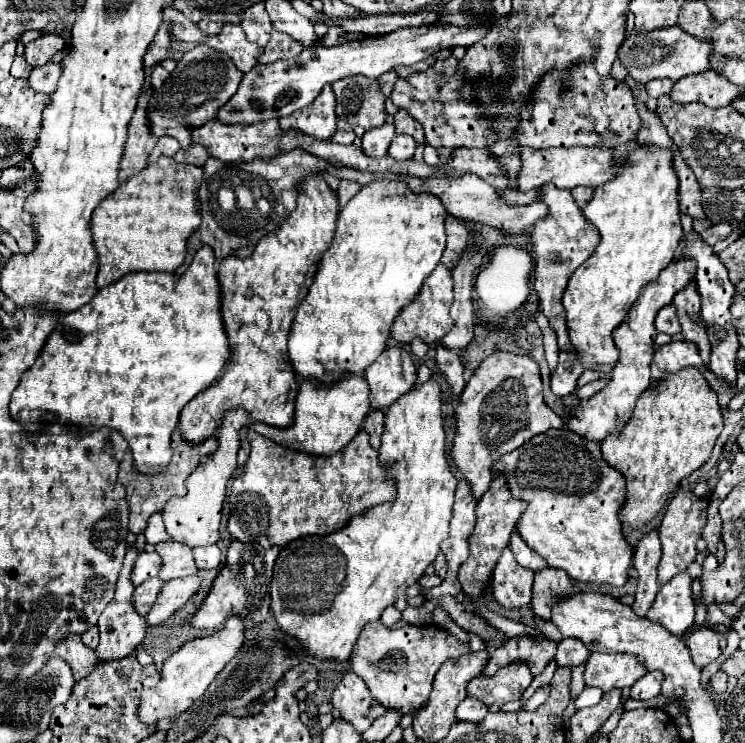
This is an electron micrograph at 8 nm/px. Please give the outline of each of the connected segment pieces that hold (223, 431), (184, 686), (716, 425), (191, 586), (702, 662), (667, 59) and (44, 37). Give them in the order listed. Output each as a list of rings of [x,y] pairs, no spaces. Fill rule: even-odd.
[[[230,409],[224,413],[222,425],[218,427],[216,439],[218,439],[218,449],[208,457],[202,459],[200,465],[194,469],[194,473],[186,481],[186,495],[184,497],[172,497],[164,511],[164,525],[168,535],[174,541],[186,543],[190,547],[200,547],[200,545],[214,545],[220,539],[220,523],[222,523],[222,507],[224,507],[224,497],[226,497],[226,487],[236,471],[236,453],[240,449],[240,431],[250,425],[250,415],[244,409]]]
[[[230,617],[222,629],[214,631],[206,637],[196,637],[184,643],[174,655],[170,655],[162,667],[162,679],[154,689],[142,691],[140,701],[140,721],[142,723],[158,723],[164,717],[178,717],[190,705],[204,697],[208,685],[216,679],[216,675],[236,657],[236,653],[244,645],[246,625],[240,617]]]
[[[680,369],[658,381],[658,385],[650,383],[642,397],[638,397],[622,431],[610,433],[602,441],[602,457],[622,471],[628,481],[628,497],[620,511],[620,521],[630,527],[642,527],[652,521],[680,487],[680,481],[708,461],[722,427],[718,397],[700,369]]]
[[[190,575],[190,577],[180,577],[180,579],[170,579],[164,583],[158,601],[146,615],[146,621],[150,625],[160,625],[164,623],[170,615],[174,615],[178,609],[182,609],[194,593],[200,589],[202,577],[200,575]]]
[[[700,627],[696,629],[688,639],[686,645],[692,651],[692,659],[698,667],[706,667],[710,661],[716,661],[720,657],[720,641],[724,639],[722,633],[714,631],[712,627]]]
[[[674,25],[650,33],[630,33],[618,49],[618,59],[626,67],[628,75],[640,83],[648,83],[662,77],[680,81],[686,75],[708,71],[712,49],[714,47],[710,45],[710,41],[698,41],[698,37],[690,37],[690,33]]]
[[[44,31],[38,39],[26,43],[24,47],[24,57],[30,65],[44,65],[46,61],[50,61],[50,57],[64,49],[64,41],[60,35],[54,35],[54,33],[48,33]],[[54,39],[54,41],[52,41]]]

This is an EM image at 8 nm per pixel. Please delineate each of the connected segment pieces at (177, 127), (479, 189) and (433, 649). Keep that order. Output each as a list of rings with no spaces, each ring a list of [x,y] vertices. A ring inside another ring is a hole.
[[[196,45],[194,49],[186,51],[178,61],[176,71],[160,89],[156,89],[154,97],[150,99],[148,117],[154,135],[176,137],[182,149],[188,149],[192,145],[190,133],[198,125],[204,125],[216,117],[216,111],[236,93],[240,79],[242,71],[236,69],[226,53],[220,53],[208,45]]]
[[[388,173],[384,175],[386,179],[402,179],[408,183],[408,187],[416,193],[434,193],[436,197],[440,197],[440,201],[446,205],[448,213],[458,217],[458,219],[468,219],[474,223],[482,223],[482,225],[492,225],[504,233],[524,233],[526,229],[534,229],[534,223],[542,217],[546,217],[548,209],[546,205],[542,205],[542,201],[534,201],[530,205],[508,205],[500,199],[498,191],[494,187],[490,187],[490,183],[482,181],[482,177],[472,175],[472,173],[464,173],[462,177],[430,177],[430,179],[418,179],[418,177],[410,177],[410,175],[394,175]]]
[[[382,621],[366,623],[360,639],[352,653],[350,669],[364,679],[374,699],[378,699],[388,709],[400,709],[408,713],[428,701],[432,691],[432,681],[440,665],[448,659],[458,659],[470,653],[468,645],[462,645],[454,635],[436,625],[436,633],[430,629],[406,625],[402,629],[388,629]]]

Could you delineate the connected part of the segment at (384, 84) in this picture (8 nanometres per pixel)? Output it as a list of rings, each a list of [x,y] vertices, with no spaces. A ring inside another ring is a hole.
[[[396,71],[384,73],[384,75],[380,77],[380,87],[382,87],[382,93],[384,93],[386,97],[392,93],[392,87],[394,87],[394,83],[396,83],[398,79],[400,79],[400,77],[398,77],[398,73],[396,73]]]

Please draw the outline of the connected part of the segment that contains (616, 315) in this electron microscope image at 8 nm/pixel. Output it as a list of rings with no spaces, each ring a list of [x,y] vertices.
[[[638,145],[616,165],[614,179],[600,185],[586,203],[584,217],[600,231],[602,241],[592,257],[574,271],[562,297],[570,341],[578,353],[560,353],[560,383],[552,381],[552,385],[562,389],[562,397],[576,389],[576,379],[582,371],[594,369],[606,377],[618,361],[618,349],[610,337],[612,331],[624,321],[640,289],[658,279],[658,273],[672,261],[684,235],[678,209],[678,185],[670,149]]]

